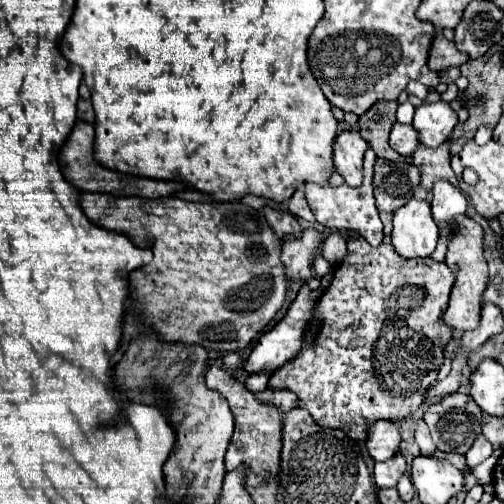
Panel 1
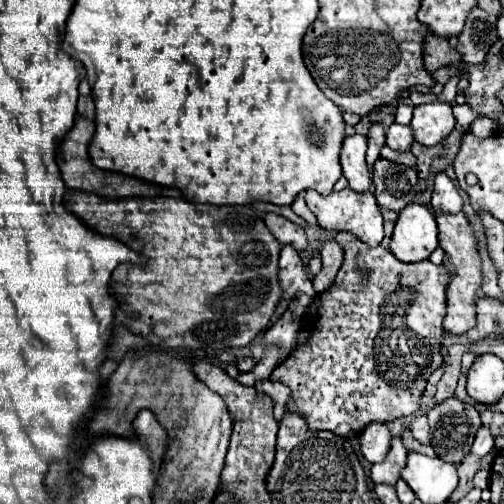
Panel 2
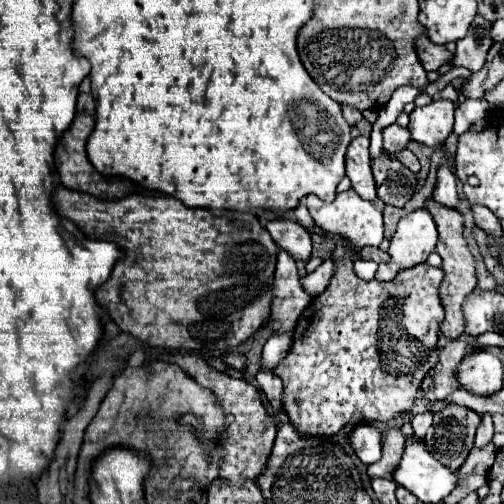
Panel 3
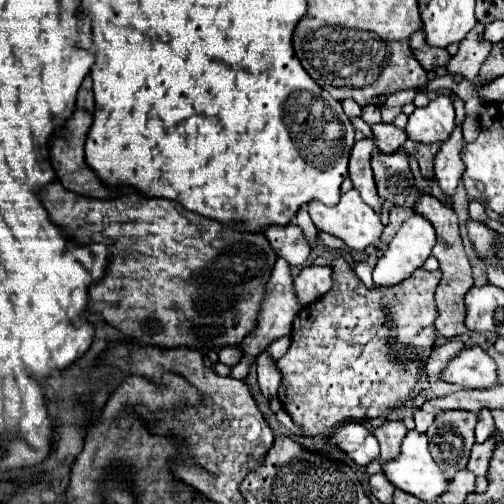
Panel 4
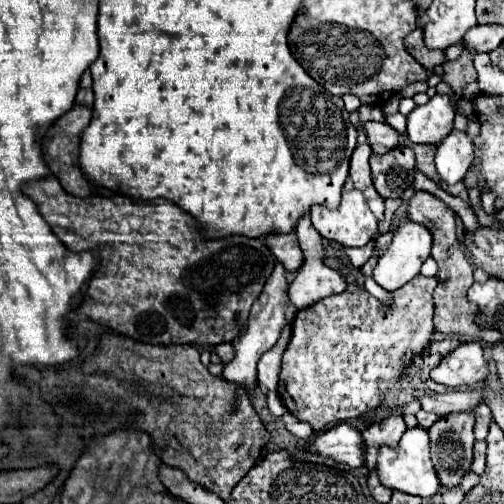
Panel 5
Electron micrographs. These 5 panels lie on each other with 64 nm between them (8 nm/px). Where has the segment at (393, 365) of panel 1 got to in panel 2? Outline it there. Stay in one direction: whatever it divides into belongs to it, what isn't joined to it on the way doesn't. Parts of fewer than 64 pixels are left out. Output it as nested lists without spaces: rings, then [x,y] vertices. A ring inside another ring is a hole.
[[[340,232],[336,242],[344,250],[342,268],[334,284],[318,294],[306,308],[298,344],[292,354],[274,368],[270,380],[290,388],[286,408],[304,416],[310,428],[328,430],[336,436],[356,436],[370,422],[392,422],[420,408],[426,378],[442,366],[442,320],[446,316],[446,286],[450,274],[444,266],[436,266],[430,260],[404,264],[396,260],[390,250],[382,246],[372,248],[346,232]],[[364,268],[370,268],[372,274],[364,276]]]

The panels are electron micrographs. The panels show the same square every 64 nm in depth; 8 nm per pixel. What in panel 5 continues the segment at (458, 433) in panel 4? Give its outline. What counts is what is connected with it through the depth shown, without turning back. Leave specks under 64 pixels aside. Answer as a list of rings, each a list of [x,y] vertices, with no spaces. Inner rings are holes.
[[[470,412],[448,414],[442,416],[438,422],[430,426],[430,440],[432,440],[432,462],[440,484],[444,488],[456,488],[462,482],[462,476],[472,466],[472,448],[474,448],[474,418]]]

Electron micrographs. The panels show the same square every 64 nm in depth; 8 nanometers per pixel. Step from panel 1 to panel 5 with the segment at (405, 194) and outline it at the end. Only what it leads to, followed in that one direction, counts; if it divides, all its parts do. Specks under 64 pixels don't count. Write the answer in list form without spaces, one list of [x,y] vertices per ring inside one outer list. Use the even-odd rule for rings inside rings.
[[[398,146],[386,154],[370,156],[372,182],[382,198],[400,198],[414,180],[414,152],[408,146]]]

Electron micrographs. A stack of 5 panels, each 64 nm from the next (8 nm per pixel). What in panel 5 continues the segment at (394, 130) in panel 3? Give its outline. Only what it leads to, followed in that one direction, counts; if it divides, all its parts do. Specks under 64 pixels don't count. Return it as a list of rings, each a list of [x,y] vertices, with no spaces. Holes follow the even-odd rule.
[[[362,122],[362,128],[368,136],[368,144],[374,154],[386,154],[398,146],[400,134],[386,122]]]

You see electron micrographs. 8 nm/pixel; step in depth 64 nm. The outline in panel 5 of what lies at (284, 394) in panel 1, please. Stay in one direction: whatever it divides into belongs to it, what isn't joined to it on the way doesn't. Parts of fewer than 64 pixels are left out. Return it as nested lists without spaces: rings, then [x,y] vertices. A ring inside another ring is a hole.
[[[290,326],[284,328],[284,332],[280,334],[278,344],[274,344],[274,348],[264,352],[260,362],[258,362],[258,386],[264,394],[276,390],[276,386],[278,386],[280,362],[282,362],[282,354],[284,354],[284,348],[286,348],[288,340],[290,340]]]

